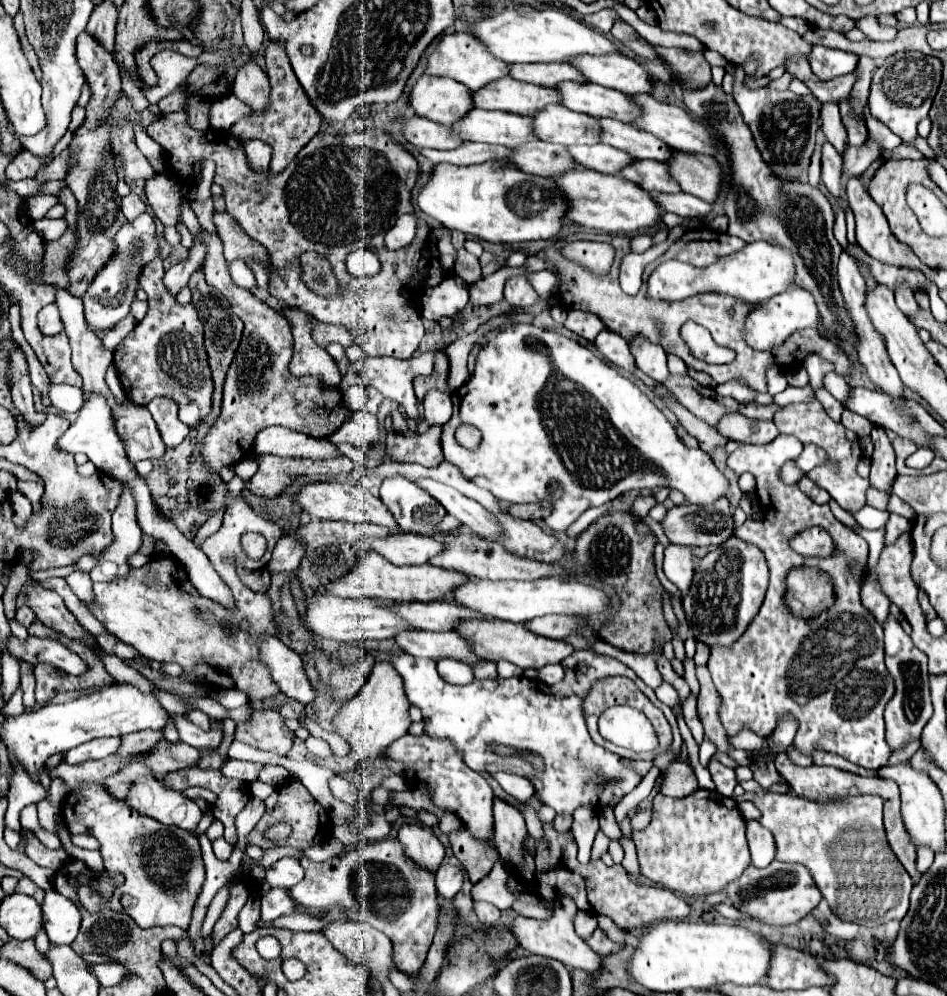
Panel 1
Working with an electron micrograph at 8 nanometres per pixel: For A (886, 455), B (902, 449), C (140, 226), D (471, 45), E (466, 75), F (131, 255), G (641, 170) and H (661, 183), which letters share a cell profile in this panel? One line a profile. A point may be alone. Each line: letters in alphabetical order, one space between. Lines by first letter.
A
B
C F
D E
G H

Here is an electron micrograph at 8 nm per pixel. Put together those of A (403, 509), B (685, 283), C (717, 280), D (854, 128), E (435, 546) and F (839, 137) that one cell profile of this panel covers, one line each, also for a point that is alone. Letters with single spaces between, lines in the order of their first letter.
A
B C
D
E
F

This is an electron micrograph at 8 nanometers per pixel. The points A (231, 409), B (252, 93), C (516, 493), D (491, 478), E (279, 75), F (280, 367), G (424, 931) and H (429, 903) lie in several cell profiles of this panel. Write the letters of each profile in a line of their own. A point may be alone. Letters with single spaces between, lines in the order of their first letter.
A F
B
C D
E
G H

